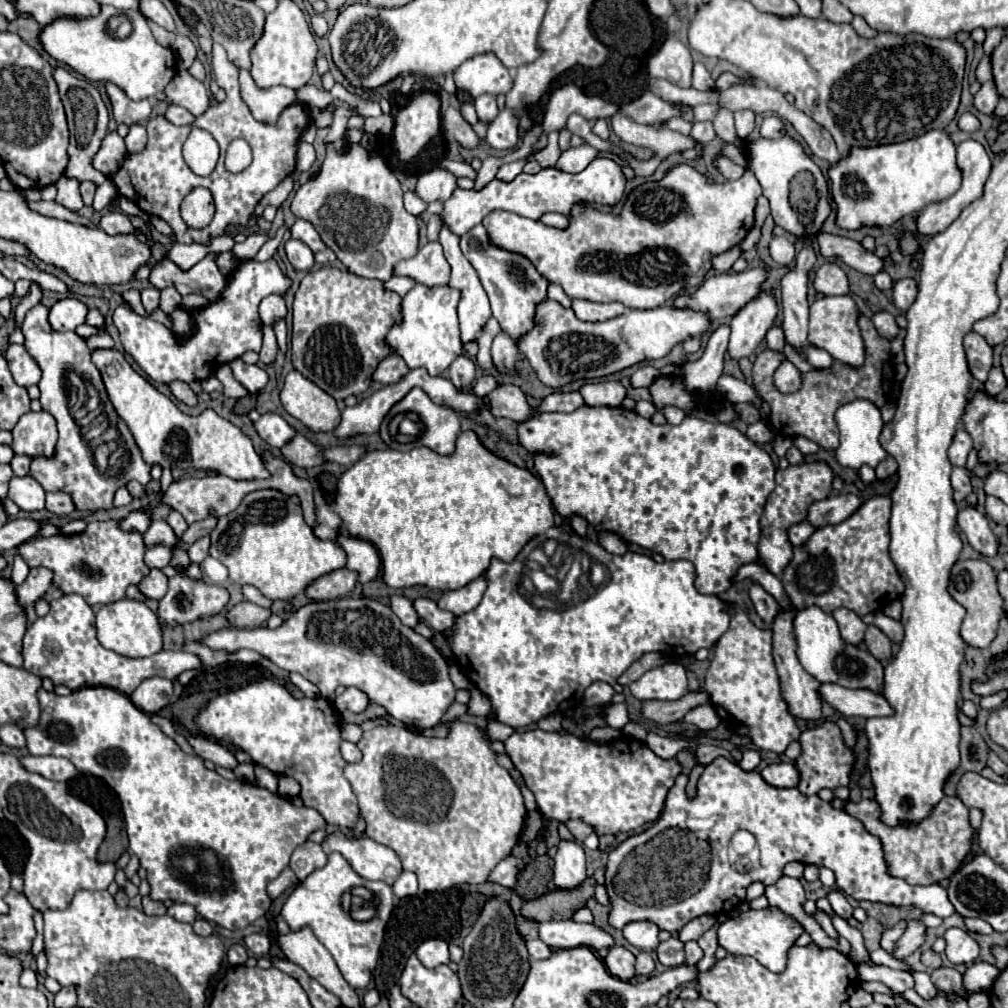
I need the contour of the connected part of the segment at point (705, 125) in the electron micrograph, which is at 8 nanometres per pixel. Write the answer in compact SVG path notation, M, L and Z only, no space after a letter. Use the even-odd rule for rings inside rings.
M697 122L691 130L691 136L697 140L697 150L701 150L701 146L709 140L715 138L715 130L713 130L713 124L711 122Z

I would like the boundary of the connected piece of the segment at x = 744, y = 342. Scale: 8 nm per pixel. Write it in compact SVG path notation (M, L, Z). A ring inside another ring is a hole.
M771 290L761 292L745 308L741 308L731 320L731 338L729 338L729 356L741 360L751 356L767 330L773 326L777 316L777 302Z

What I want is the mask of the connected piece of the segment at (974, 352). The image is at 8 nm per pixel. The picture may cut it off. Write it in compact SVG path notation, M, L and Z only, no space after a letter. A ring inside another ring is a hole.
M969 332L965 336L965 340L963 340L963 346L965 346L965 352L967 352L967 362L969 362L971 376L977 378L979 382L985 382L987 374L989 374L989 370L993 366L993 350L991 350L991 346L977 332Z

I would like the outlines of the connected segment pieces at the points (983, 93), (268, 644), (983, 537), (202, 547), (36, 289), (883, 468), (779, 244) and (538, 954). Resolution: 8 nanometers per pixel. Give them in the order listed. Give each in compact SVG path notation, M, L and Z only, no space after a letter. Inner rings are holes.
M985 82L981 86L981 90L975 94L975 108L983 114L991 114L995 110L997 102L999 102L999 94L997 94L993 82Z
M339 598L329 602L313 602L299 610L295 610L279 628L253 628L253 630L237 630L237 628L219 628L215 632L205 634L199 644L209 646L211 650L237 652L241 648L255 650L269 658L273 664L287 672L299 672L307 680L319 686L321 694L333 702L337 686L355 686L369 696L375 704L383 706L393 718L403 724L411 724L417 728L433 728L449 704L455 700L455 686L449 678L449 664L441 656L441 652L423 636L419 636L413 628L401 624L401 620L393 614L393 610L377 600L369 598ZM417 666L423 666L425 674L419 678Z
M973 506L959 510L957 524L967 534L967 540L973 546L973 550L977 550L983 556L995 556L999 552L997 538L993 534L993 530L989 528L987 518L983 514L979 514Z
M205 536L205 538L199 538L195 544L191 544L189 546L189 558L191 558L191 562L195 562L195 564L201 564L205 558L207 558L207 554L209 554L209 536Z
M31 282L31 290L29 290L29 294L27 294L19 304L17 304L17 308L15 308L15 312L13 312L15 326L19 326L19 324L23 322L25 312L27 312L29 308L33 308L35 304L39 304L41 298L43 298L43 290L41 290L41 286L39 286L37 282Z
M887 456L885 458L885 462L881 462L877 468L875 468L875 472L877 472L877 478L887 478L887 476L891 476L891 474L895 474L897 472L897 462L895 462L895 458L893 456Z
M786 237L773 238L769 244L771 250L771 258L780 265L789 266L796 257L794 244Z
M537 938L537 940L527 940L525 946L527 946L527 952L529 952L529 956L531 956L533 960L549 958L551 952L553 952L553 950L551 950L549 946L545 946L545 942L541 942L539 938Z

